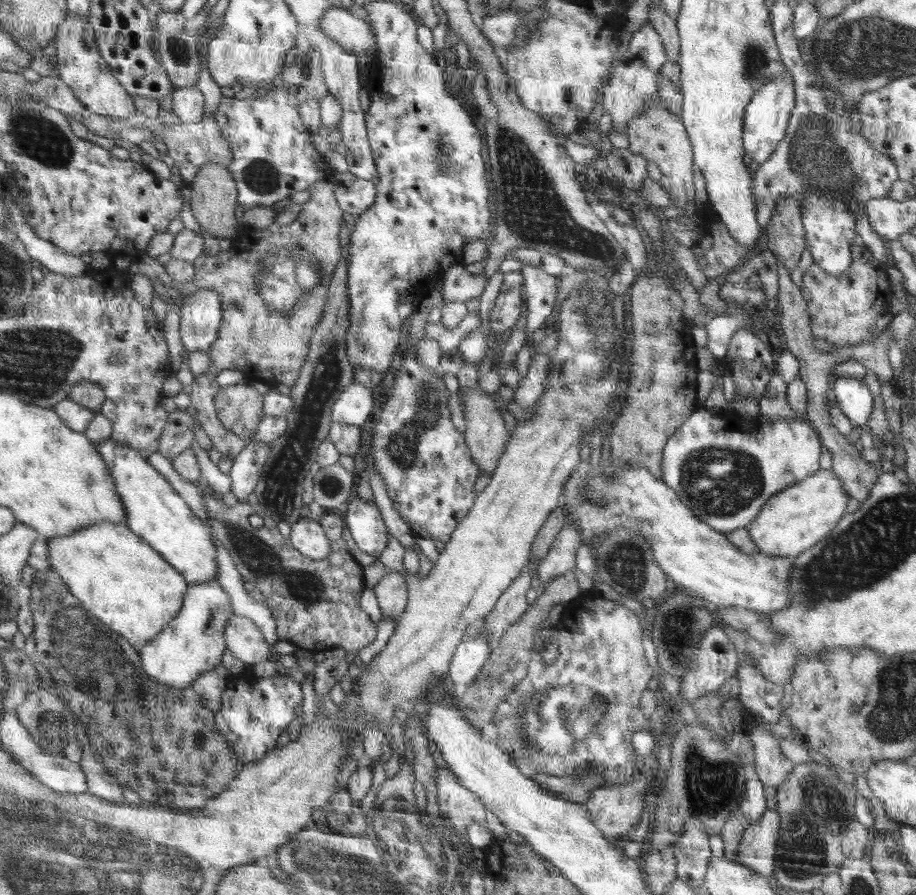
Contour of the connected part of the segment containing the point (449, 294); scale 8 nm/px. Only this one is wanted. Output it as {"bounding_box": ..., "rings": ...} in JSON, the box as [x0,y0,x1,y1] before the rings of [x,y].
{"bounding_box":[442,265,489,302],"rings":[[[452,265],[443,272],[442,290],[443,302],[466,302],[470,298],[479,297],[489,277],[484,273],[472,274],[463,265]]]}

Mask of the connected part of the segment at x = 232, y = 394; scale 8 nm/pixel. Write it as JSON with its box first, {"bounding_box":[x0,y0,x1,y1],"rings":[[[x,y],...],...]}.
{"bounding_box":[217,383,266,440],"rings":[[[246,383],[222,388],[217,396],[219,418],[236,436],[249,440],[262,423],[262,404],[266,401],[253,386]]]}

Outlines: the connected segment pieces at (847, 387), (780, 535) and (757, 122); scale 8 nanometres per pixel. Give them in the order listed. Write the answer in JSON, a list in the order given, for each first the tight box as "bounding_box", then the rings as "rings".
[{"bounding_box":[832,377,873,428],"rings":[[[848,377],[832,379],[832,390],[840,410],[855,427],[865,428],[873,411],[873,396],[863,380]]]},{"bounding_box":[747,469,848,558],"rings":[[[820,469],[815,475],[766,500],[747,527],[750,537],[760,554],[796,558],[835,530],[836,524],[847,514],[848,497],[839,476],[832,470]]]},{"bounding_box":[744,71,795,165],"rings":[[[789,71],[775,80],[770,80],[755,93],[755,97],[747,104],[747,119],[744,123],[744,144],[749,160],[761,165],[775,154],[776,147],[786,138],[787,124],[794,108],[795,82]]]}]

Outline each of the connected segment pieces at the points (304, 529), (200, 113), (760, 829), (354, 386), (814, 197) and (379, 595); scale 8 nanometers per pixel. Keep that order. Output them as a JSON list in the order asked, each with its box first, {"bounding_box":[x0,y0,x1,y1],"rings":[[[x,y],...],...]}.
[{"bounding_box":[289,517,330,560],"rings":[[[312,517],[301,518],[291,525],[289,539],[303,556],[313,560],[323,560],[330,554],[330,540],[324,534],[322,526],[318,522],[312,522]]]},{"bounding_box":[174,87,206,123],"rings":[[[196,87],[176,88],[174,113],[182,123],[197,123],[206,117],[206,98]]]},{"bounding_box":[731,809,780,878],"rings":[[[766,809],[758,822],[749,824],[746,827],[743,838],[740,840],[740,844],[738,844],[738,850],[736,850],[736,858],[732,858],[731,860],[735,860],[737,863],[759,872],[762,876],[773,878],[776,864],[776,844],[778,838],[780,838],[778,834],[780,834],[779,812]]]},{"bounding_box":[331,381,375,427],"rings":[[[354,381],[339,394],[332,405],[331,421],[360,427],[371,418],[375,405],[372,390]]]},{"bounding_box":[801,193,854,276],"rings":[[[822,193],[810,194],[805,197],[801,208],[801,222],[806,234],[806,249],[811,252],[814,261],[830,275],[838,276],[844,274],[852,264],[850,258],[850,246],[854,232],[854,220],[850,212],[834,200],[822,198]]]},{"bounding_box":[374,571,409,619],"rings":[[[388,571],[374,586],[381,619],[400,617],[407,608],[409,586],[406,573]]]}]

